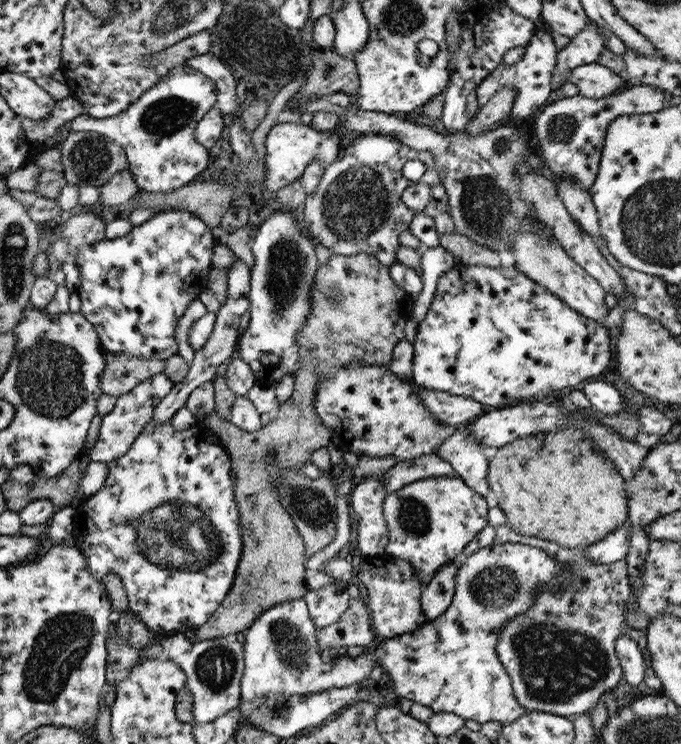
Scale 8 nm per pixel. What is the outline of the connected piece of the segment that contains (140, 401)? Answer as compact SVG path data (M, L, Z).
M162 372L154 374L149 378L145 378L141 383L137 384L132 390L129 390L121 397L117 397L113 409L102 416L101 426L97 430L97 438L95 444L88 454L92 462L103 462L105 464L124 456L129 450L130 445L135 438L143 432L145 424L151 420L151 414L154 407L161 401L174 386L171 380Z

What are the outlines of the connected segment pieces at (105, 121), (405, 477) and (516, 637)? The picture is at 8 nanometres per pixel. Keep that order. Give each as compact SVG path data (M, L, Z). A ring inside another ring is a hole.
M175 65L125 110L107 118L79 113L67 123L66 131L96 132L101 142L110 142L124 151L127 170L139 191L169 192L193 183L207 168L209 149L194 139L193 132L197 121L216 101L210 78L185 65Z
M435 454L411 458L394 464L381 477L385 487L385 495L397 489L424 478L437 478L437 476L453 476L455 471L447 462L442 462Z
M507 526L494 529L492 544L529 545L543 549L549 557L563 563L571 573L569 584L557 593L539 592L525 614L513 616L499 632L495 653L505 673L511 679L515 700L525 711L541 711L571 718L581 712L591 712L597 700L613 690L621 680L622 669L615 654L617 636L627 636L636 642L643 654L647 688L660 692L663 688L649 665L646 634L626 625L623 608L629 598L629 579L624 559L609 564L591 564L585 548L561 548L539 538L525 538Z

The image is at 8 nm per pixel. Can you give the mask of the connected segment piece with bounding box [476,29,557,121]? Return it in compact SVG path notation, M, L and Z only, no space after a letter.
M534 29L533 36L531 36L519 62L515 62L515 64L511 64L511 66L500 63L499 66L495 67L493 72L487 74L487 76L479 82L476 97L478 106L485 104L503 85L511 85L511 87L515 89L515 100L513 100L513 106L511 106L511 110L509 110L509 115L515 119L520 118L524 121L526 117L532 118L545 104L551 92L550 80L553 67L555 67L556 55L557 52L551 35L543 30Z

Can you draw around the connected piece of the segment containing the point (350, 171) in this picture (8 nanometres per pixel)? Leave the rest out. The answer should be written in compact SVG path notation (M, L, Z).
M363 133L343 148L343 154L324 168L313 194L307 194L303 202L301 226L315 246L327 248L331 254L349 256L367 252L377 258L383 266L398 262L395 250L399 246L397 236L408 229L413 210L401 201L401 193L413 182L401 175L401 166L407 160L418 159L425 165L425 172L418 180L430 186L431 199L423 212L434 220L437 234L454 230L449 215L449 203L444 187L434 173L431 152L411 150L405 144L389 136Z

